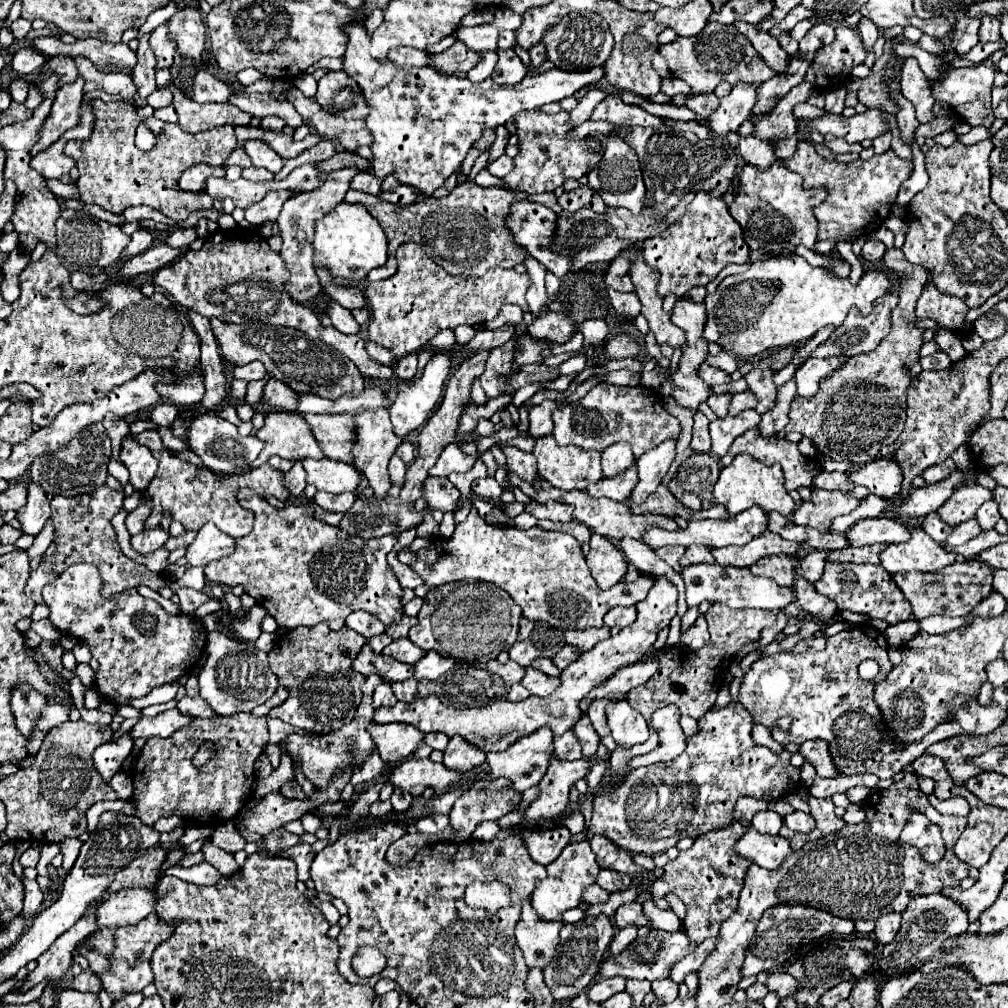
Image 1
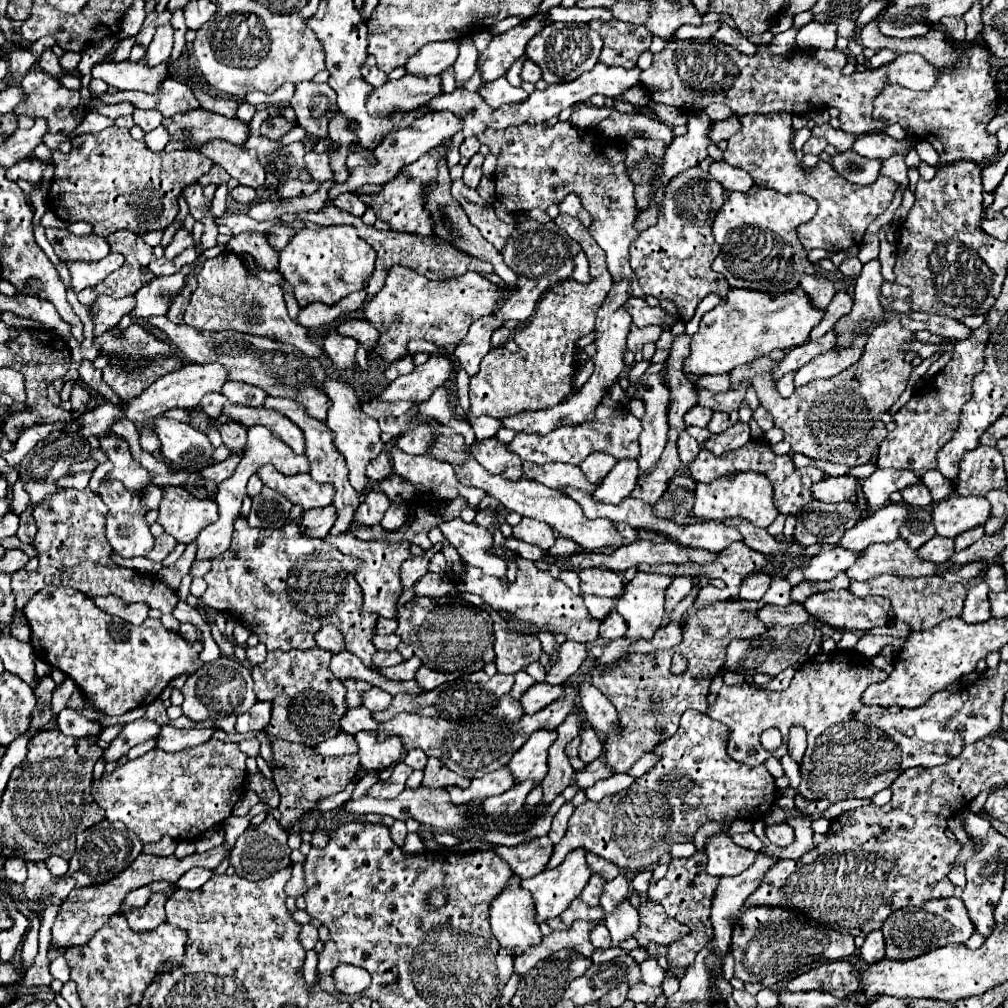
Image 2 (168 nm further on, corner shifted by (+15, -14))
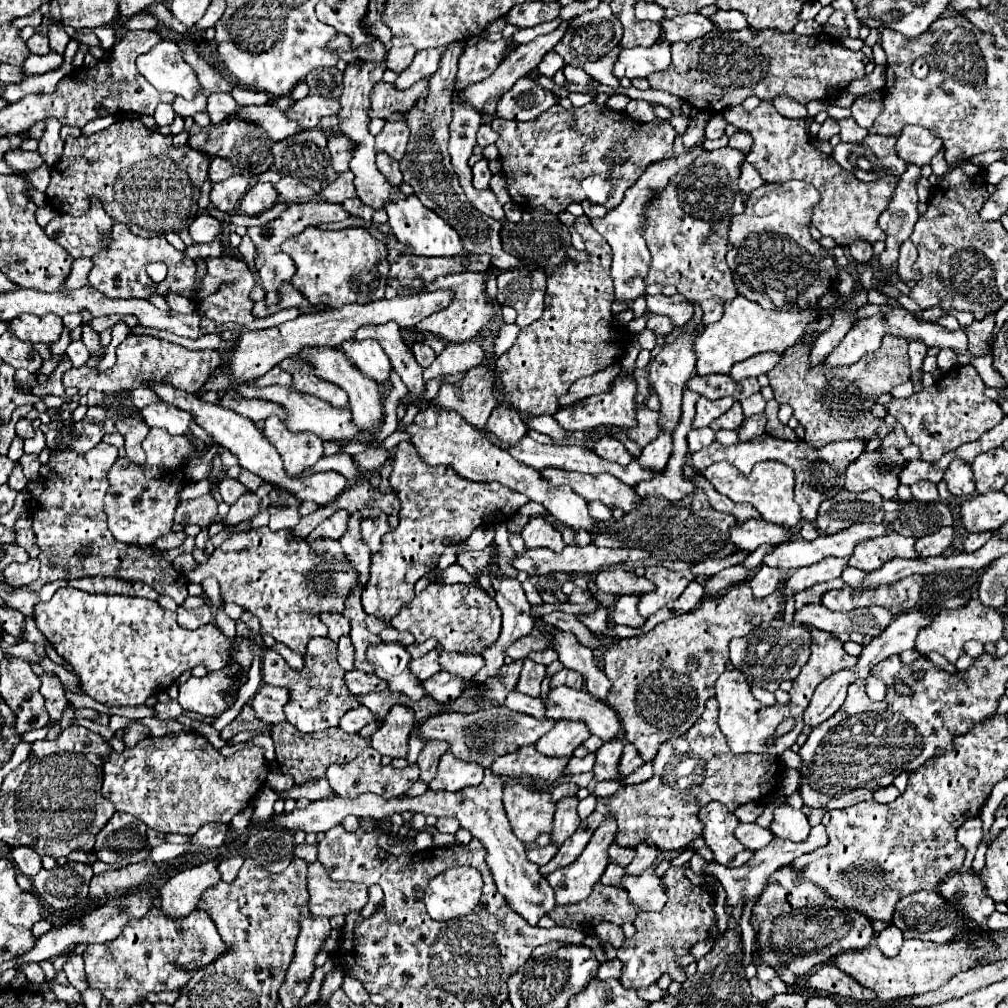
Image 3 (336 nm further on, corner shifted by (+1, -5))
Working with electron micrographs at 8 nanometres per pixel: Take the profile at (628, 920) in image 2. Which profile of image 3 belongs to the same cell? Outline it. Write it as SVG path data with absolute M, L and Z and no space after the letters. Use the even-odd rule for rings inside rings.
M648 867L638 877L624 875L622 885L628 891L628 897L632 905L638 909L638 913L660 911L666 903L666 893L662 889L660 877L654 873L654 867Z

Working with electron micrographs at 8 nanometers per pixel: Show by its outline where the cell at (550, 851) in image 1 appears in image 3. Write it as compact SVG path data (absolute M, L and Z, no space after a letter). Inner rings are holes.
M548 843L546 847L534 847L534 849L530 849L530 851L526 853L526 857L528 857L528 861L532 861L532 863L536 863L536 865L546 865L546 863L554 857L556 851L558 851L558 845Z

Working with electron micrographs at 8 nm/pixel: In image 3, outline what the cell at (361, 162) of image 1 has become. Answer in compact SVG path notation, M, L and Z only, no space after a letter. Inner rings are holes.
M290 176L282 177L274 187L284 203L298 203L314 197L314 191L308 185L302 185L298 179L292 179Z

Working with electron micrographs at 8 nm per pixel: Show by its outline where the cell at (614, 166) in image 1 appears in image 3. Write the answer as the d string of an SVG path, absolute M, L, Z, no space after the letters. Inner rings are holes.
M582 201L582 207L584 207L584 213L590 217L590 219L600 219L606 215L606 209L602 205L594 205L590 201Z

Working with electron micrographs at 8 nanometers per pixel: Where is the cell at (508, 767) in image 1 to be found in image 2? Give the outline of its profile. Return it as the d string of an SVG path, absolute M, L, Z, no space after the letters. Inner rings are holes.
M536 730L528 742L512 756L512 760L508 762L508 768L512 770L514 778L518 782L522 780L536 780L542 782L546 772L548 772L548 748L554 744L554 740L558 738L556 732L548 732L548 730Z

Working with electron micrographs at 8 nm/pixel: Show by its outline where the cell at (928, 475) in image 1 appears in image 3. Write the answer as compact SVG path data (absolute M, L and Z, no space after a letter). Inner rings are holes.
M918 481L910 489L916 501L938 501L938 487L930 481Z

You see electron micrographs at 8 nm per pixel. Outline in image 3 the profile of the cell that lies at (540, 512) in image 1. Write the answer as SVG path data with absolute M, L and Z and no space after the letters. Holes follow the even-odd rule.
M544 515L530 517L528 525L522 531L522 539L528 549L550 547L556 553L560 553L564 549L562 533L558 533L558 529L554 529L554 525Z

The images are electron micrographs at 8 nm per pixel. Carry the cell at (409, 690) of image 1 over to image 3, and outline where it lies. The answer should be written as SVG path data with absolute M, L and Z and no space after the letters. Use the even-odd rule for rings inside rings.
M356 669L346 673L346 683L348 683L350 693L354 693L354 695L368 695L374 691L386 691L388 689L388 685L380 677L368 675L368 673L356 671Z

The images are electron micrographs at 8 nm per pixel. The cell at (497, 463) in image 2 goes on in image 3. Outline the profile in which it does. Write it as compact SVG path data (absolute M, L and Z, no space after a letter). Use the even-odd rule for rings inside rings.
M498 405L486 423L486 431L498 437L502 443L514 445L526 437L528 427L524 425L518 411L514 411L510 405Z

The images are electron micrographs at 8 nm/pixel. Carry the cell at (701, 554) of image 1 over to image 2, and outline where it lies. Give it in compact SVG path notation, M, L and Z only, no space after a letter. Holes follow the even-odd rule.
M674 576L674 582L672 582L672 586L668 588L668 594L666 594L666 612L668 614L690 592L690 588L692 588L692 578L690 576Z

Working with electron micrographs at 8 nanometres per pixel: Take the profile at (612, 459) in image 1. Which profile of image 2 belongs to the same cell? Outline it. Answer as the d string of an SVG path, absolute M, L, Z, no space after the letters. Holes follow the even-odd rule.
M592 452L582 464L582 472L586 474L586 478L592 482L592 484L600 484L602 478L612 470L612 466L616 464L616 458L612 458L612 454L606 454L606 452Z

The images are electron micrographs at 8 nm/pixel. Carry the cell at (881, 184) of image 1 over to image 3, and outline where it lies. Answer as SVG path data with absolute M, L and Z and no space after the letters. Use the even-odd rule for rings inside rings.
M762 101L754 111L744 111L740 105L724 111L728 123L736 129L742 129L752 135L754 145L746 155L746 161L752 163L766 183L784 183L790 179L802 179L812 183L822 199L814 207L812 225L826 237L832 237L838 245L850 245L854 241L884 241L886 235L878 227L878 217L882 209L890 203L894 189L898 187L900 177L880 177L878 181L864 183L854 177L854 173L842 169L832 155L822 153L810 143L806 131L806 119L788 119L780 115L772 103Z

